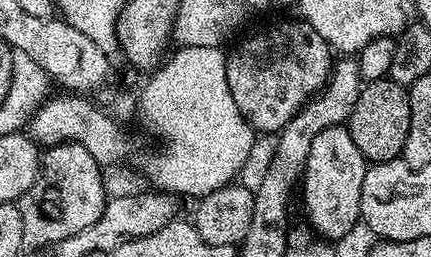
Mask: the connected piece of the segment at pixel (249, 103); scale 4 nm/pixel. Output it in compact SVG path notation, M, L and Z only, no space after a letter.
M302 21L279 23L268 31L259 31L229 51L226 56L229 92L237 103L237 109L252 130L255 133L282 131L283 126L327 84L333 66L331 55L333 56L333 48L327 44L325 37L321 37L321 33L313 29L313 25Z

